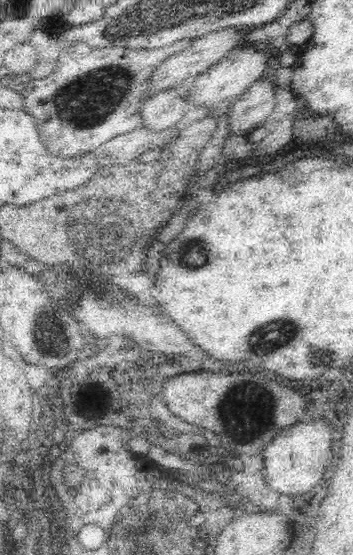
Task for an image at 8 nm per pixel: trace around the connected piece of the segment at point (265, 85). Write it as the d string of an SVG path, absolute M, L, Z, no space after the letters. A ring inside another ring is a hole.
M270 76L252 83L229 109L231 117L228 118L228 133L245 136L253 134L256 126L274 113L276 87L275 79Z

